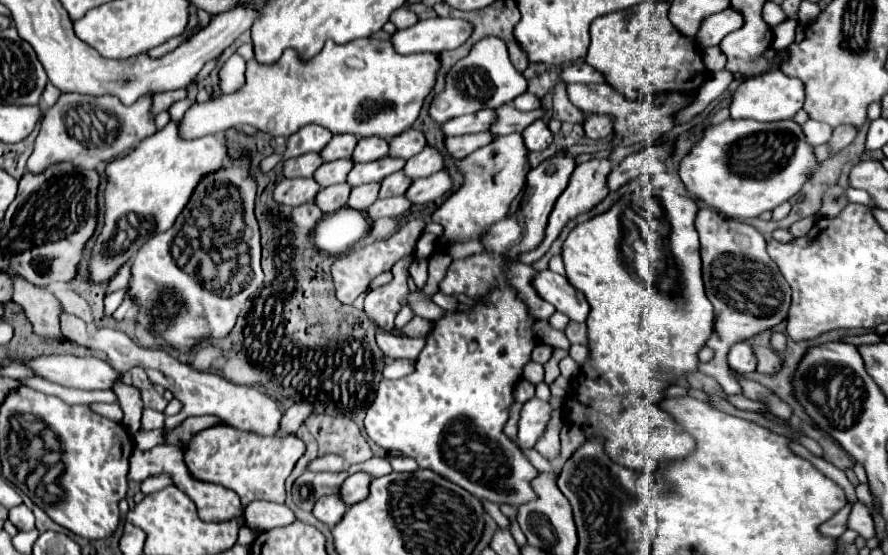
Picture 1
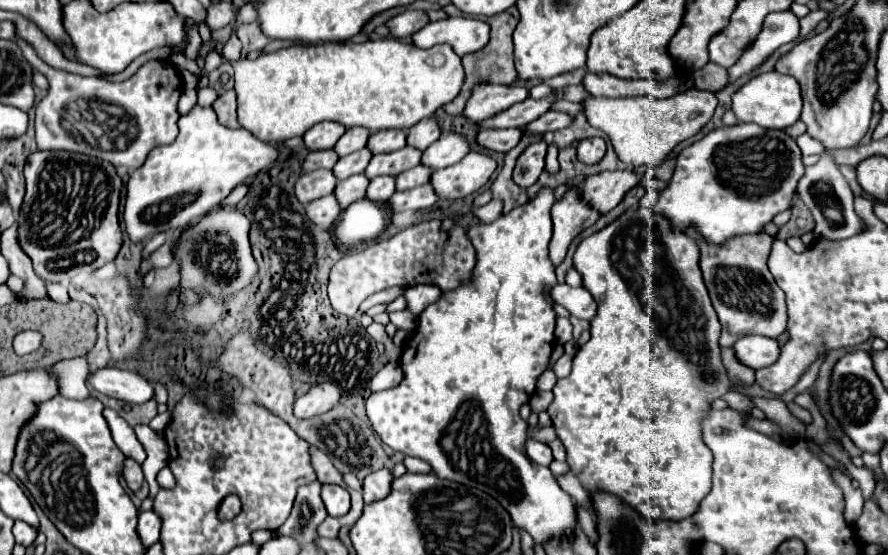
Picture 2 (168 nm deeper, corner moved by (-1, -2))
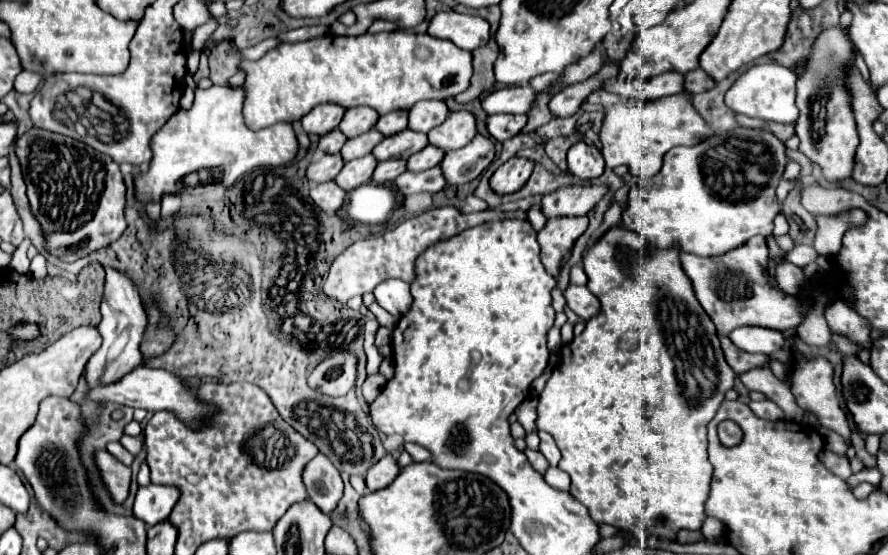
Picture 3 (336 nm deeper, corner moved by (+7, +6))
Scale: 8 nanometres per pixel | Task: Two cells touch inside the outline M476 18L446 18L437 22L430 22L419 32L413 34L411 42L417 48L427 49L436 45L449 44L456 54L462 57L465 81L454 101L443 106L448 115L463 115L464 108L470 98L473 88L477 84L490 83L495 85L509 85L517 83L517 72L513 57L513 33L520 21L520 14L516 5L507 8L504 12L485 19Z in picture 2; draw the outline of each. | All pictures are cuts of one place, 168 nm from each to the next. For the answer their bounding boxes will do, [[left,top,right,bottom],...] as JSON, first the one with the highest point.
[[443,5,520,115],[411,18,490,57]]

